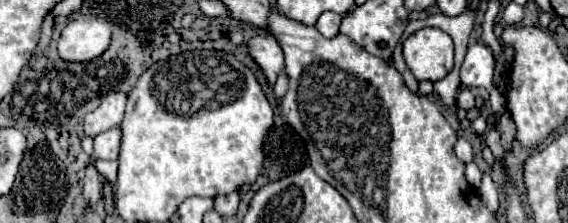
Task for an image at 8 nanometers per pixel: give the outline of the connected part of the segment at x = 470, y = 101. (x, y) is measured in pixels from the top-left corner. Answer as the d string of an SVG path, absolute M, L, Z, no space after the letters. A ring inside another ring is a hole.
M470 88L460 90L456 98L458 98L458 106L460 106L460 108L464 108L464 110L474 108L474 94L472 94L472 90L470 90Z

